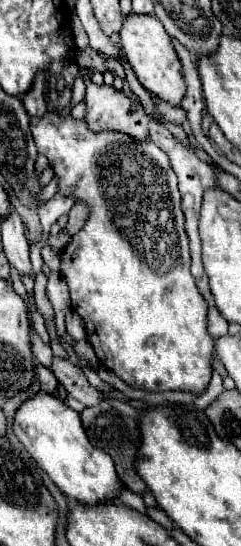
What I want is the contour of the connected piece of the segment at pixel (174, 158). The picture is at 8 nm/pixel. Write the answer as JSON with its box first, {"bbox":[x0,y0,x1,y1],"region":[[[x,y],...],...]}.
{"bbox":[150,123,216,305],"region":[[[152,123],[152,125],[150,125],[150,139],[170,157],[170,165],[172,165],[172,169],[174,169],[176,175],[178,175],[178,187],[180,187],[180,193],[182,193],[182,211],[184,211],[184,217],[186,217],[186,233],[188,233],[188,239],[190,239],[190,253],[192,253],[192,275],[194,275],[196,287],[200,289],[200,293],[202,293],[202,297],[206,299],[206,303],[212,305],[214,299],[212,299],[212,293],[210,293],[210,289],[208,289],[208,279],[206,279],[206,275],[204,275],[204,267],[202,267],[202,259],[200,259],[198,217],[200,217],[200,203],[202,203],[204,191],[216,185],[214,171],[212,171],[212,167],[208,167],[204,161],[200,161],[200,159],[196,157],[194,149],[192,149],[190,145],[180,143],[166,127]]]}

